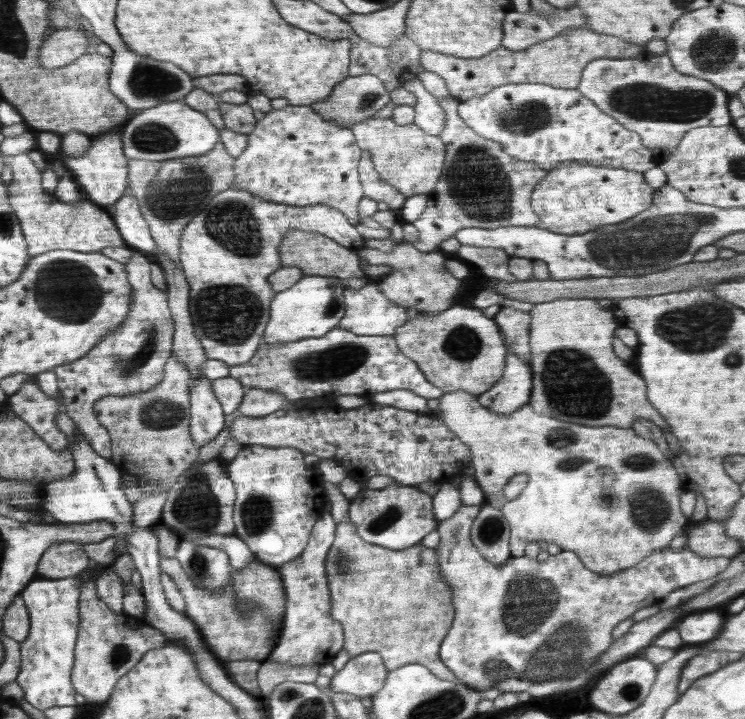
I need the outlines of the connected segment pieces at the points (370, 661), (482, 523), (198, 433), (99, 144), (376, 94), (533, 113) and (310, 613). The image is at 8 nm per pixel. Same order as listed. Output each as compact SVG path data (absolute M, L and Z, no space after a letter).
M364 652L351 658L332 676L327 689L370 698L384 684L388 674L379 652Z
M486 502L480 508L479 514L474 518L470 530L470 540L476 546L478 553L491 564L504 564L512 557L509 547L510 528L498 508L492 508Z
M202 374L198 380L191 382L190 401L190 434L194 446L203 448L210 444L226 426L225 414L214 392L211 381Z
M124 124L118 125L102 135L93 137L91 148L79 158L64 157L62 153L59 155L68 173L74 178L86 198L101 209L111 209L114 203L124 195L124 191L129 188L127 180L129 159L124 156L123 152L123 126Z
M364 74L356 77L346 78L340 85L335 87L332 95L326 100L318 100L310 107L322 117L328 119L336 125L352 128L354 123L360 123L376 116L376 112L380 111L384 105L391 101L389 91L384 88L380 78L372 74Z
M539 83L498 86L484 96L459 101L457 111L459 117L474 133L496 142L509 156L536 163L544 170L554 169L564 161L586 161L593 165L624 168L642 173L658 166L660 160L641 145L638 133L625 129L615 118L604 114L604 111L577 89L558 89Z
M324 512L312 528L305 550L295 560L282 564L279 572L286 596L283 634L268 659L274 662L302 665L316 661L330 664L343 649L343 627L330 617L330 589L326 579L325 561L334 542L336 525L329 512Z

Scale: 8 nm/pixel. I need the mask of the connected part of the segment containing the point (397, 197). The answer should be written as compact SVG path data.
M367 153L362 154L363 156L359 161L359 179L363 188L363 195L378 202L386 202L390 210L402 208L406 196L383 181L376 172L372 161L370 161L369 155Z

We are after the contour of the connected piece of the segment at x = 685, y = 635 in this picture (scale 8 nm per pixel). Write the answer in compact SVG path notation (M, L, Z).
M694 612L676 626L680 632L680 638L684 644L696 644L698 642L710 642L718 638L718 634L724 628L724 616L718 612Z

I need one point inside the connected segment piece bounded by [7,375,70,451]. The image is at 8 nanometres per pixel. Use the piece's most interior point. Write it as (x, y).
(31, 403)

